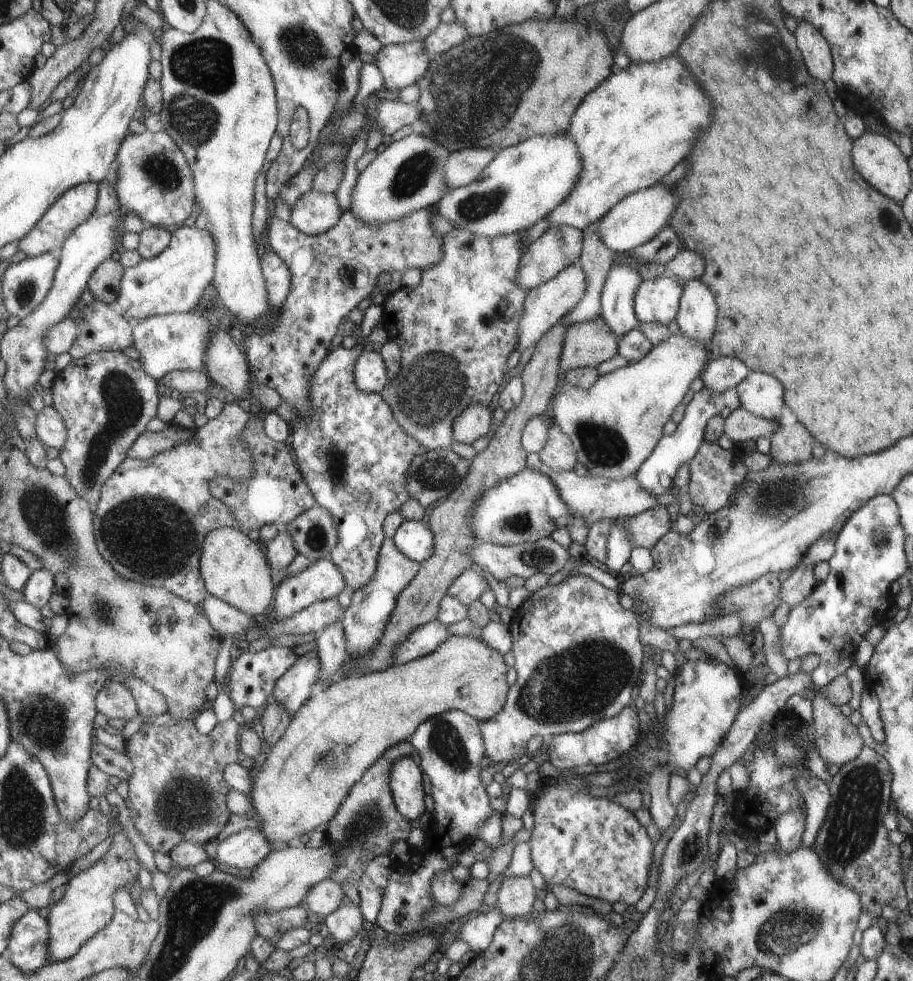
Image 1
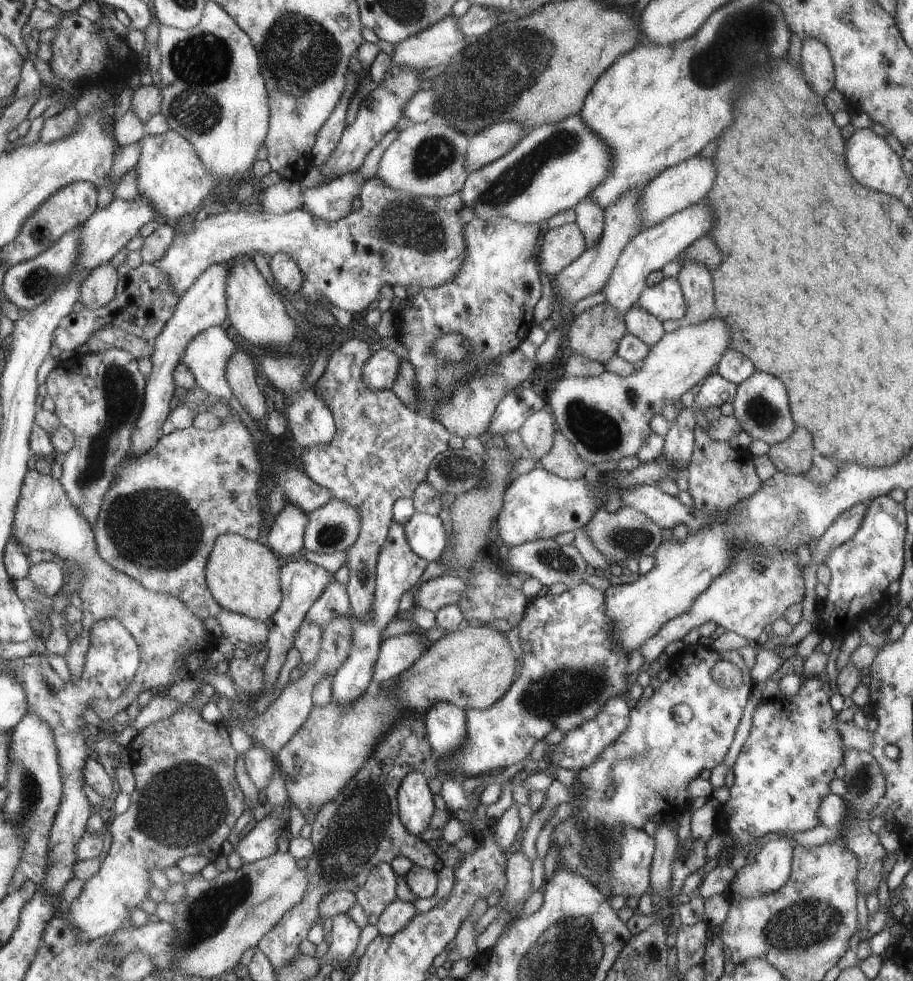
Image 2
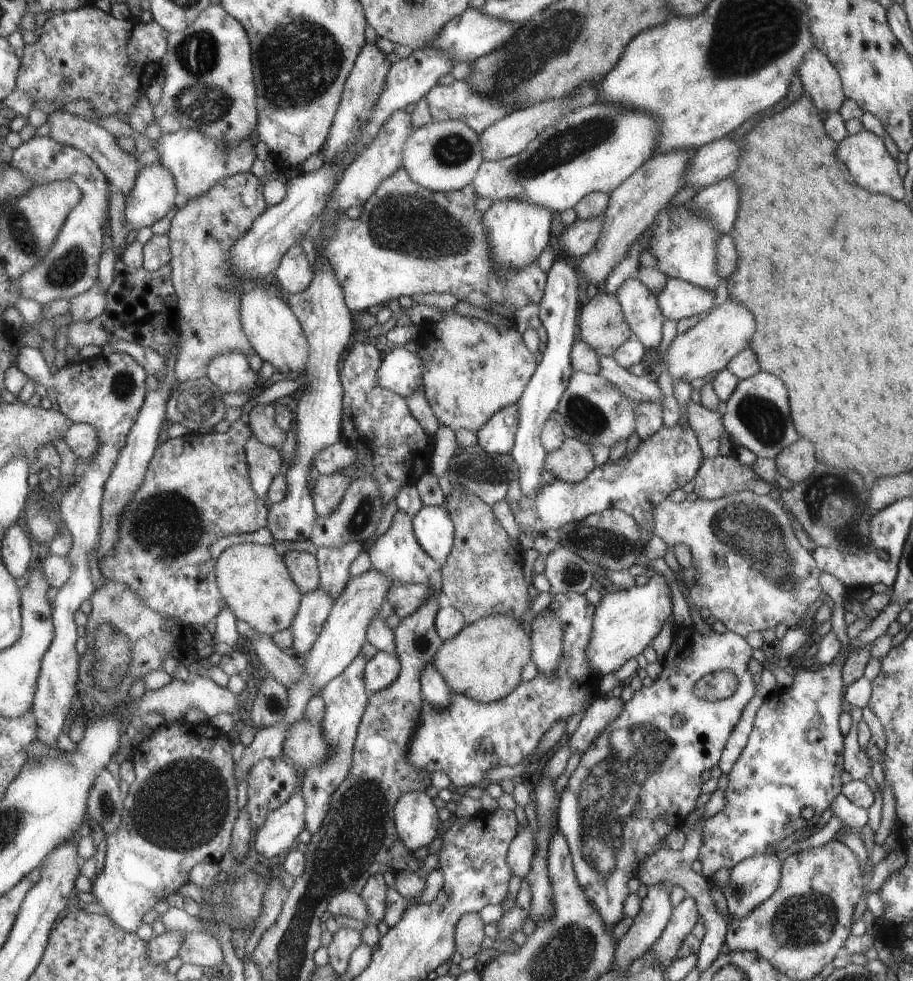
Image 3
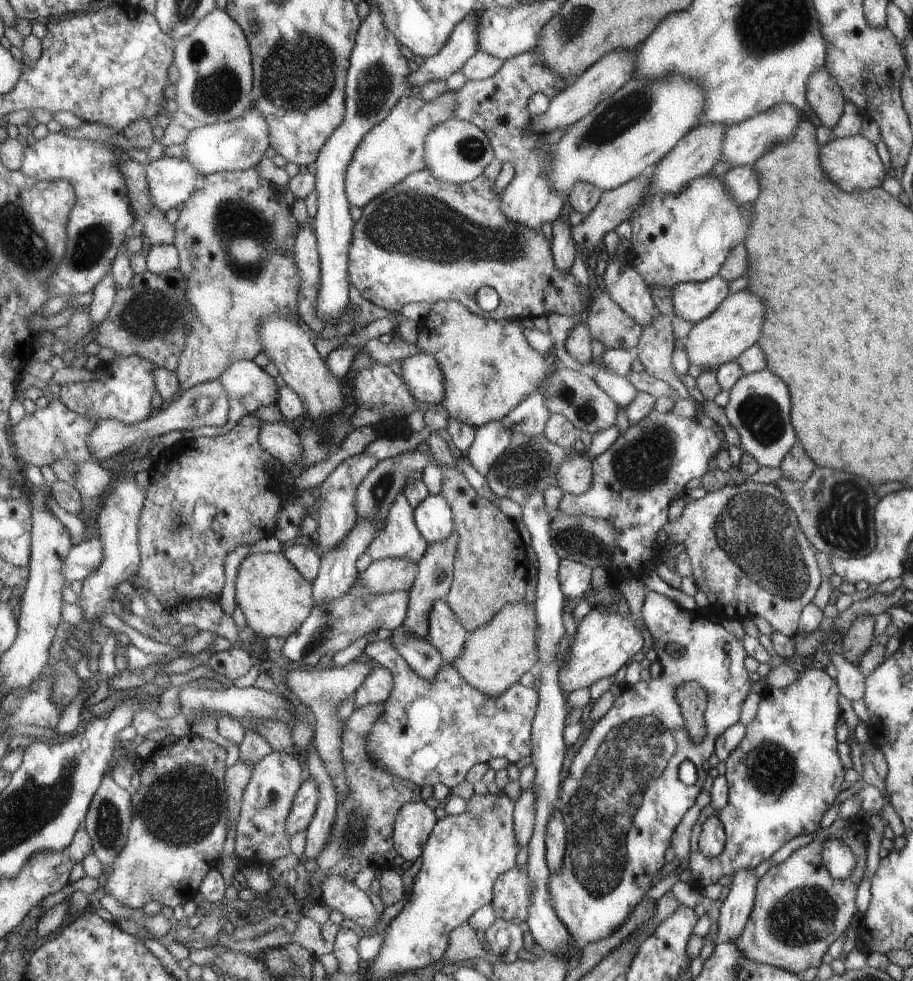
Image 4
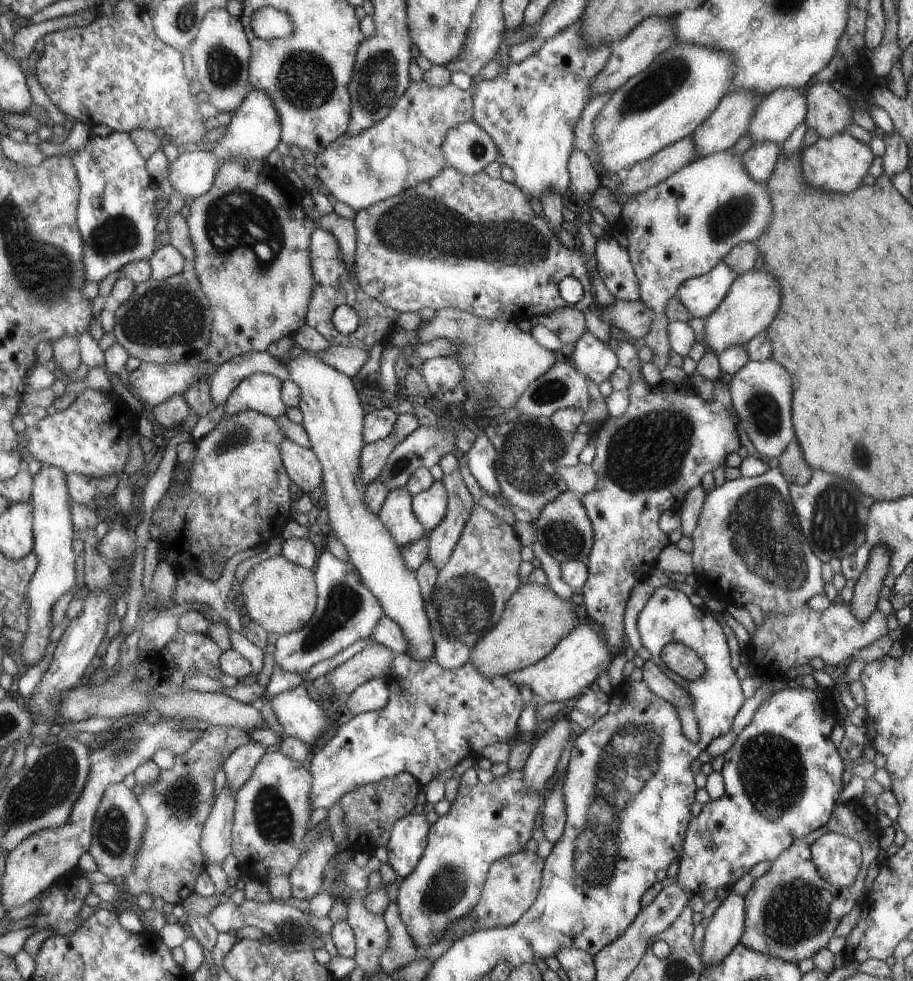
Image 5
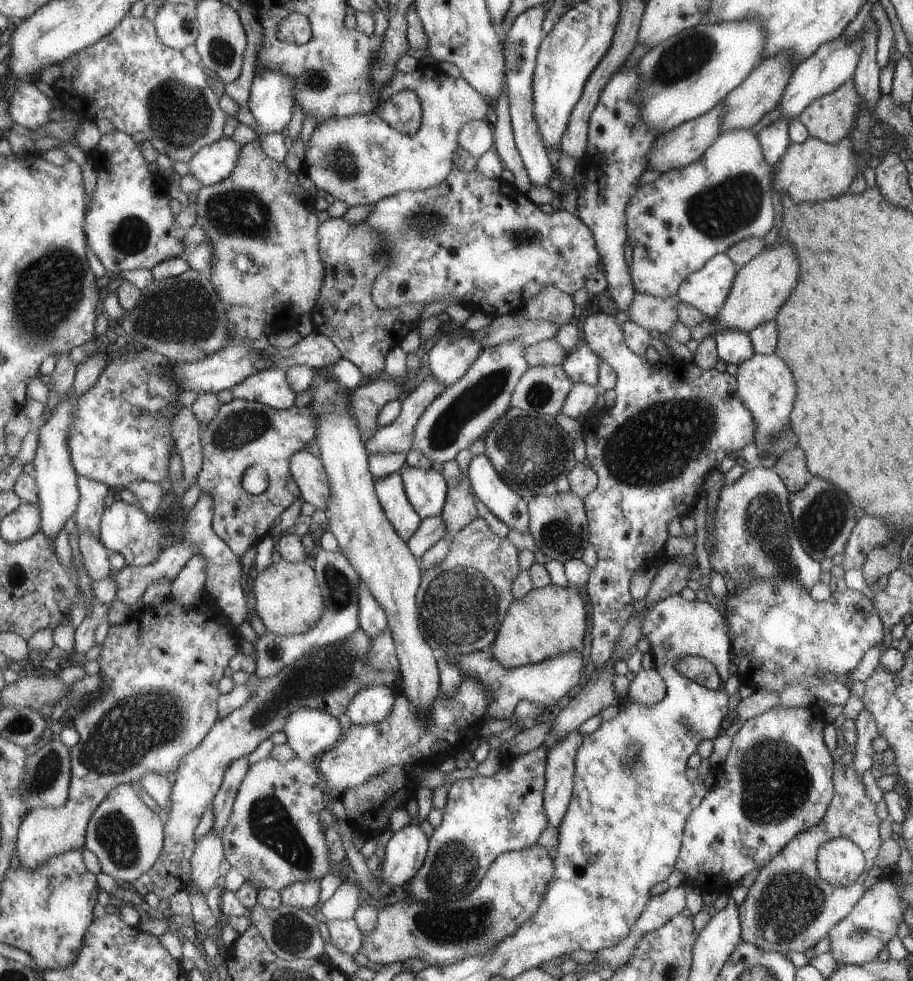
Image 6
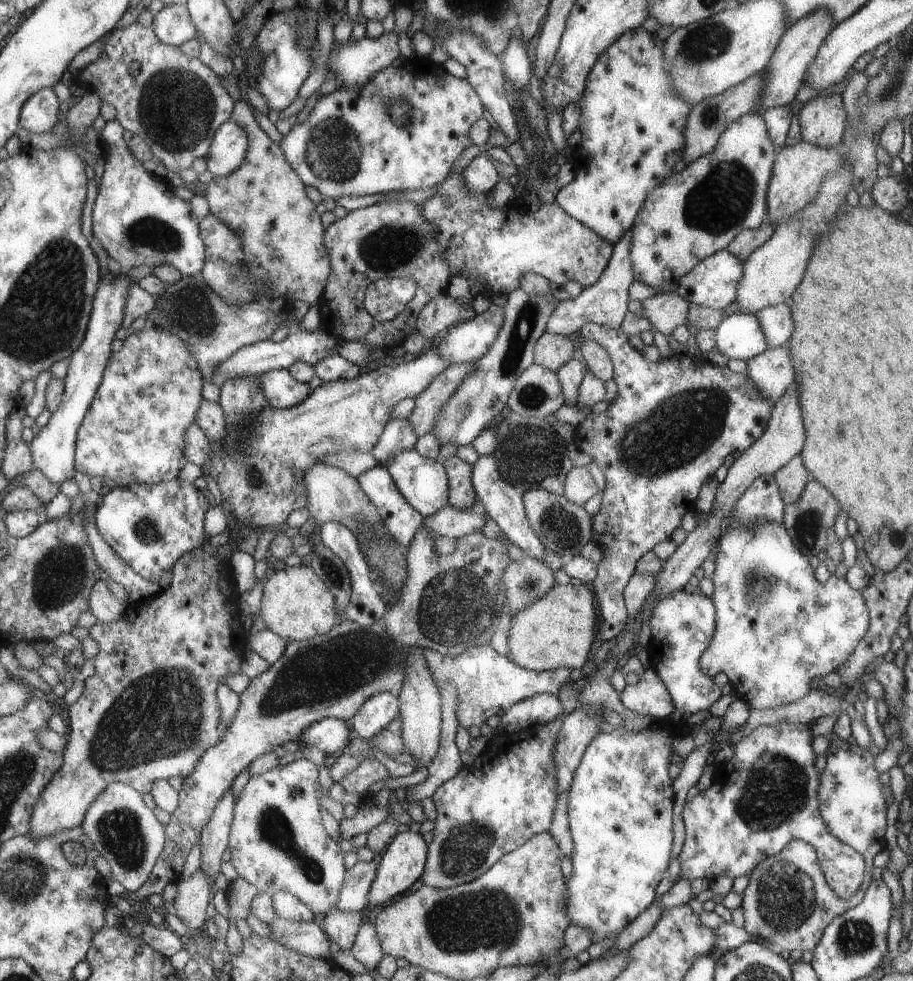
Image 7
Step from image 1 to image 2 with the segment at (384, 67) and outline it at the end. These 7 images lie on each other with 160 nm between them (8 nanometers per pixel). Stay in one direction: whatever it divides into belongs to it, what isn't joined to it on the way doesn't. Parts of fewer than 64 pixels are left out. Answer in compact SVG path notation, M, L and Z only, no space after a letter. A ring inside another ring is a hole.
M450 15L408 40L393 45L392 64L421 72L431 67L439 70L449 66L455 56L465 52L465 46L471 41L459 30L459 20Z

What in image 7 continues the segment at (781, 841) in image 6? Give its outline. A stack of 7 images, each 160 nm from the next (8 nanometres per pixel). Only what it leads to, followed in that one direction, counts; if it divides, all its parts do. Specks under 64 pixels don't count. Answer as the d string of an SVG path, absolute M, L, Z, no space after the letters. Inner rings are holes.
M775 722L753 728L747 736L733 742L733 756L724 762L723 776L727 780L715 780L715 784L700 791L695 798L683 804L681 821L685 836L680 841L677 860L681 867L680 877L687 881L695 878L712 881L718 876L735 879L747 876L765 858L778 854L791 840L798 839L812 845L820 864L820 872L829 888L841 899L849 898L861 885L865 864L863 856L844 845L827 832L820 818L820 775L814 766L813 736L810 725L793 722Z

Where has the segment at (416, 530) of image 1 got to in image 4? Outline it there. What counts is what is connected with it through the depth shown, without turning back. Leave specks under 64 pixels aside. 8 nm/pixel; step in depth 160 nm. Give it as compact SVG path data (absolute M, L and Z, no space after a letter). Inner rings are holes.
M442 493L430 494L422 504L414 510L417 528L425 536L429 544L437 544L441 540L449 540L456 531L451 504Z

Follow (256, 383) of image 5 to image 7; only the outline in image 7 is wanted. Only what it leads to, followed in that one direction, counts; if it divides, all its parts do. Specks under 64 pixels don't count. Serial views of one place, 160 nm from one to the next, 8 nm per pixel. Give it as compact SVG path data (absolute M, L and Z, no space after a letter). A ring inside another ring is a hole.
M288 369L267 372L265 375L260 375L257 380L269 405L277 409L298 406L313 392L309 384L297 382Z

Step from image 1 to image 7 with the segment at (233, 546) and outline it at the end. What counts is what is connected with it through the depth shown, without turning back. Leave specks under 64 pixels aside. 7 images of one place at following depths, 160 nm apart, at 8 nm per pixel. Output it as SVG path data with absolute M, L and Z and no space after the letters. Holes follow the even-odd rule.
M307 562L277 570L266 580L259 613L267 629L290 642L302 642L325 635L345 620L336 608L335 596L329 591L328 585Z

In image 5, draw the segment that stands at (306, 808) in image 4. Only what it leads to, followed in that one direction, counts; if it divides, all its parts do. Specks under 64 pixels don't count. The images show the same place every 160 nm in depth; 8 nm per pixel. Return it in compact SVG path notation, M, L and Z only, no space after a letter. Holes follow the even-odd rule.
M399 653L395 655L389 680L393 686L390 689L389 702L383 710L354 715L339 726L334 737L312 756L312 810L331 809L339 802L339 798L356 788L394 777L400 772L411 773L425 786L439 772L453 768L461 760L465 760L465 754L475 754L477 750L496 742L510 743L518 735L515 732L517 717L525 706L519 688L506 676L484 677L469 660L461 668L451 670L442 667L434 658L422 663L409 653Z

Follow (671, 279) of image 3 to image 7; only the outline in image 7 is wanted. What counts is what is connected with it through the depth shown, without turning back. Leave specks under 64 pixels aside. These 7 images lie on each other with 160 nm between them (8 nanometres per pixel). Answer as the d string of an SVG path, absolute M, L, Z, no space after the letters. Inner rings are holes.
M723 248L701 260L688 274L681 276L676 282L676 294L685 297L691 305L711 310L728 310L732 306L732 301L736 299L737 284L740 283L741 276L744 276L744 260Z

